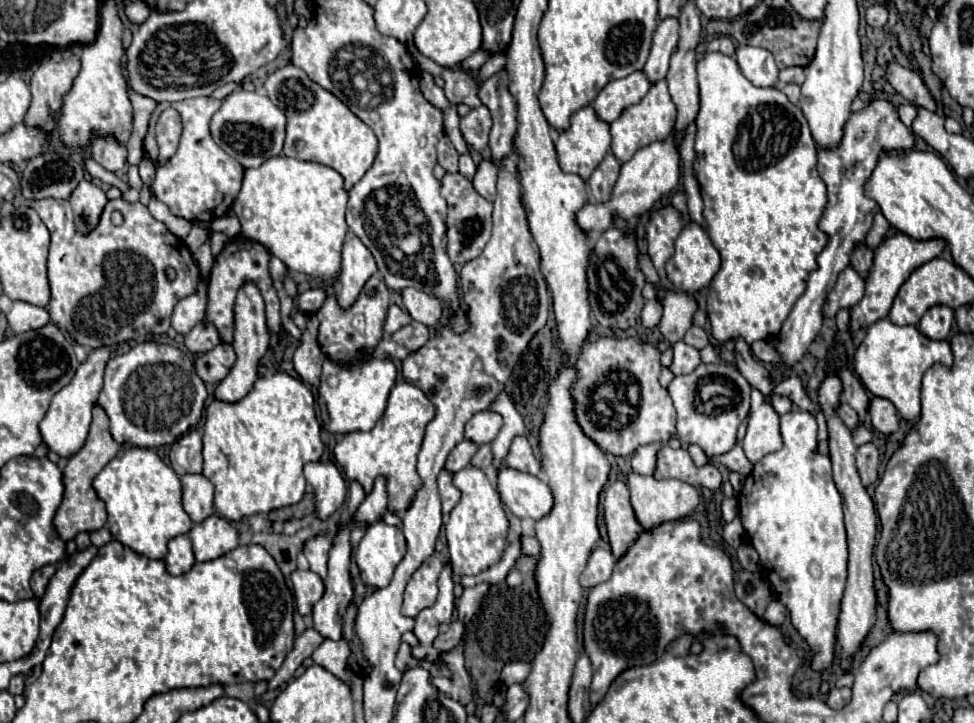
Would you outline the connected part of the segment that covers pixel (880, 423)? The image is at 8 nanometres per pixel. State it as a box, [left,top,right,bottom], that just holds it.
[869,398,899,434]

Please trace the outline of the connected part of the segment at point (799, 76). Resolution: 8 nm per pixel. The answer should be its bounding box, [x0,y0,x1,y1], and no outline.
[779,66,805,84]

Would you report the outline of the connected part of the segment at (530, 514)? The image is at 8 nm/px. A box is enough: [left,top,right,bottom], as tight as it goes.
[497,466,553,518]

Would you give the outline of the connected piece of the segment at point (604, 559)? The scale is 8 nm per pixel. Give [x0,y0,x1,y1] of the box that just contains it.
[581,548,615,588]

